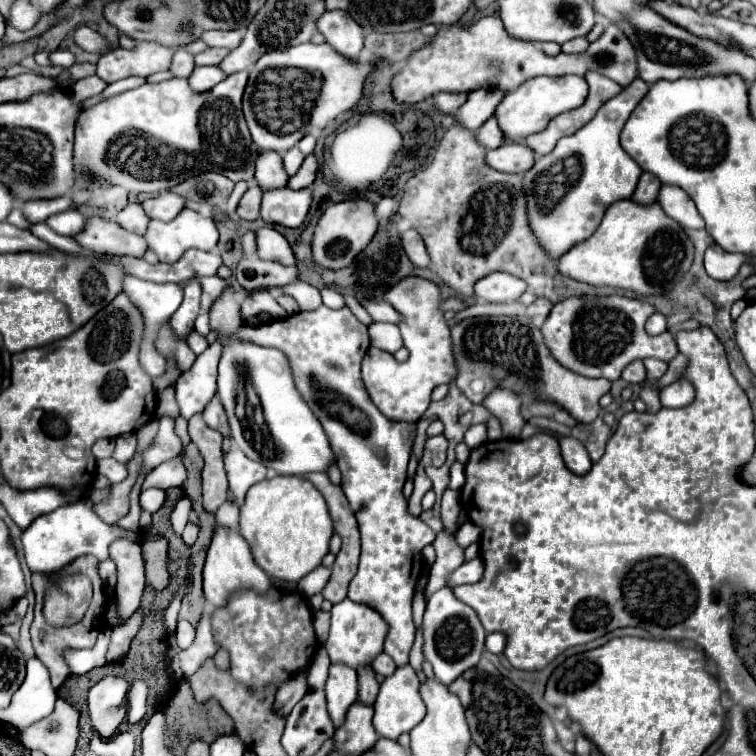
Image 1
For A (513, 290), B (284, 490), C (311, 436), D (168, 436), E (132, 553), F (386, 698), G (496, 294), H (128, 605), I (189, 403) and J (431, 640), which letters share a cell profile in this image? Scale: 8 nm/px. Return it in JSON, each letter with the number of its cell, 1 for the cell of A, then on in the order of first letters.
{"A":1,"B":2,"C":3,"D":4,"E":5,"F":6,"G":1,"H":5,"I":7,"J":8}

